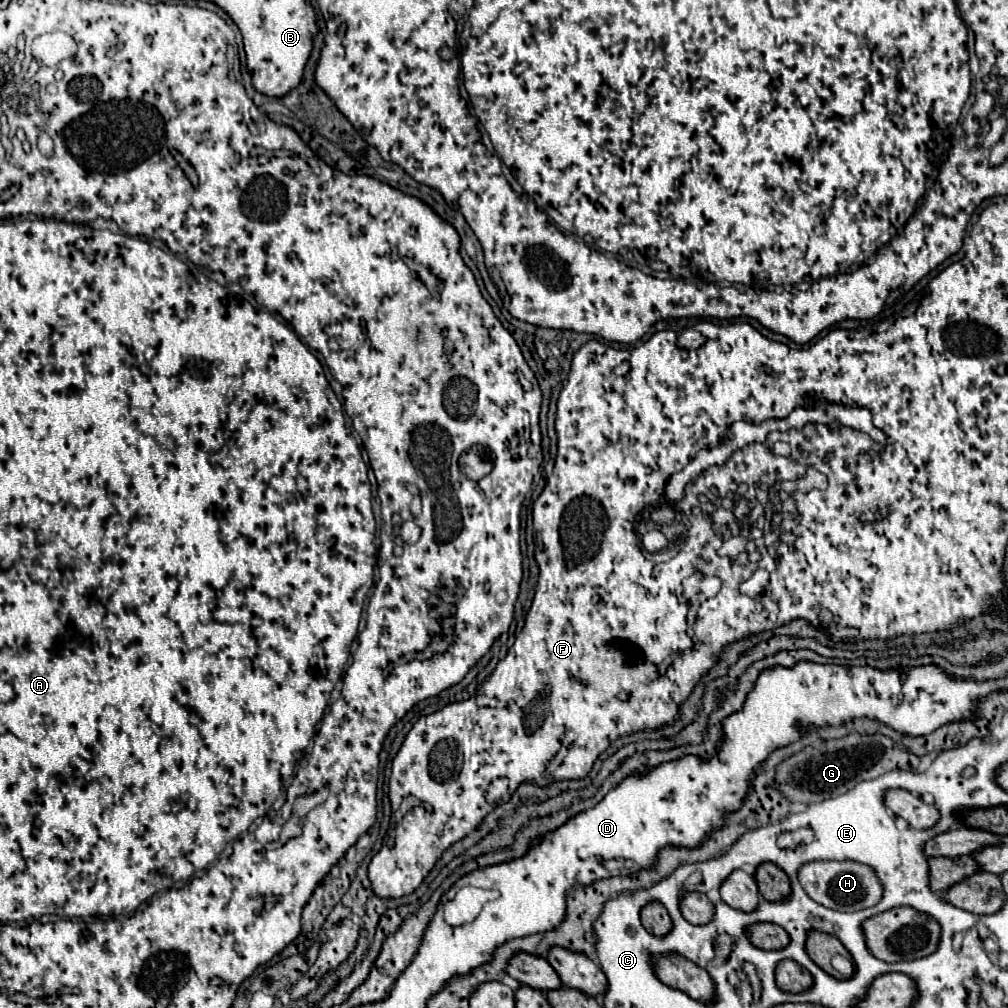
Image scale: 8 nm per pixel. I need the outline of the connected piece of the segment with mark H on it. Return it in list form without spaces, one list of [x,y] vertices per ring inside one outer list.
[[[810,861],[804,863],[798,871],[798,881],[804,887],[806,895],[816,903],[836,909],[836,911],[860,911],[872,907],[882,897],[882,885],[876,879],[874,871],[866,865],[852,861]]]

